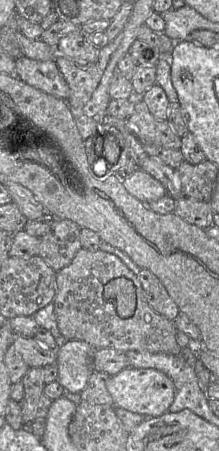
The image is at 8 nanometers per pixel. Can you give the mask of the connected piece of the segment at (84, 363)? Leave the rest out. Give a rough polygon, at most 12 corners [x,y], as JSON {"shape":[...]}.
{"shape":[[82,340],[56,350],[57,381],[79,394],[96,352]]}

